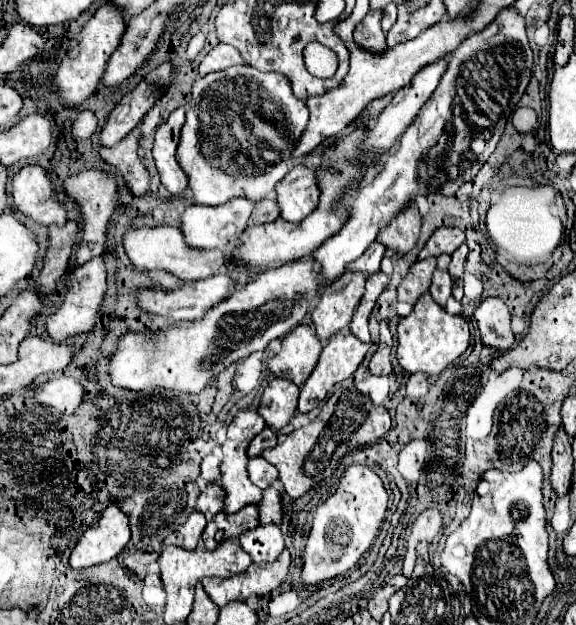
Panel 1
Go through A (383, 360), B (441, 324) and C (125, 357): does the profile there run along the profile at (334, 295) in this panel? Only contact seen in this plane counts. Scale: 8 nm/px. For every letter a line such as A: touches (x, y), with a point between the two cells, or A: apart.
A: apart
B: apart
C: touches (317, 299)

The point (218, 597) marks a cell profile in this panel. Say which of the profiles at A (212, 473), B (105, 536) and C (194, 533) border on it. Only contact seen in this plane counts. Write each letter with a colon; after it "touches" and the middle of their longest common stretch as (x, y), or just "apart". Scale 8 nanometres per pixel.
A: apart
B: apart
C: apart

